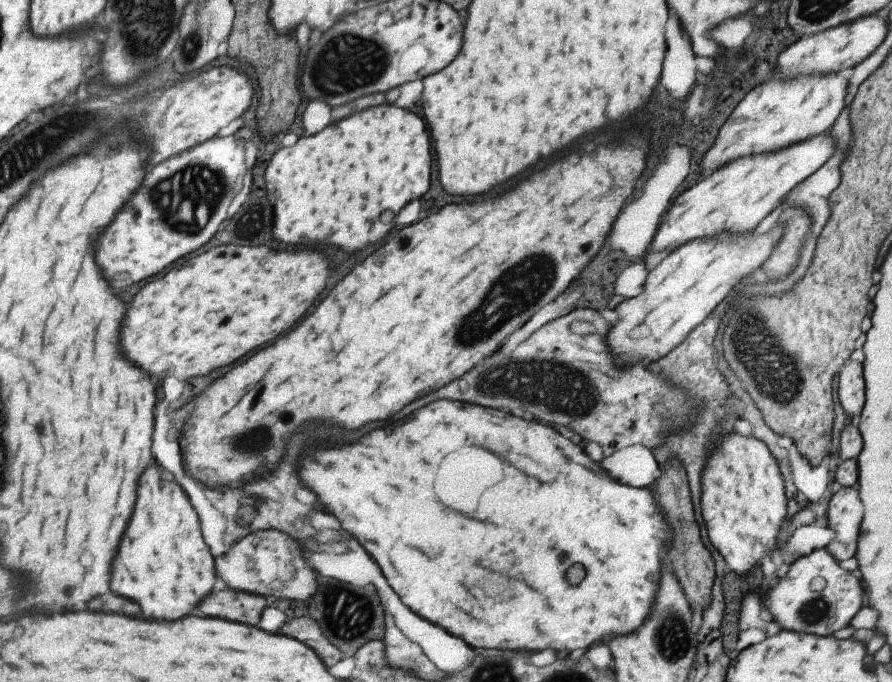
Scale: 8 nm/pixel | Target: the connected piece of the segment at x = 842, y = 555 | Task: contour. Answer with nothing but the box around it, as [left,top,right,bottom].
[824,487,862,561]

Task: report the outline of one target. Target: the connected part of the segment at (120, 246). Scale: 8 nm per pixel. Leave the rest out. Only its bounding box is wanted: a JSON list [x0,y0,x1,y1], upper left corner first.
[96,135,248,288]

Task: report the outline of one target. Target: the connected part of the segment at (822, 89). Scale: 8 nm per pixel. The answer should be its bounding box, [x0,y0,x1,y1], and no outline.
[700,73,847,174]

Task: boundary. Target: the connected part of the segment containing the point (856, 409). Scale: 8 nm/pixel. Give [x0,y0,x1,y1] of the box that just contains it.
[838,361,865,416]

